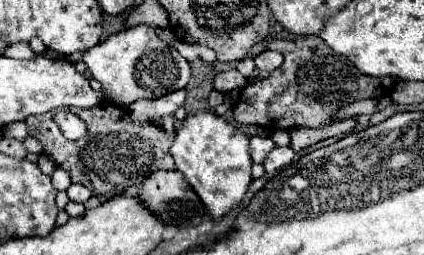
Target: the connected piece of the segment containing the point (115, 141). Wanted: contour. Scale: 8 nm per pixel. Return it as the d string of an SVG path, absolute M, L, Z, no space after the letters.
M103 104L103 106L85 108L85 110L71 108L71 112L75 112L79 118L83 118L89 128L85 138L81 138L77 142L69 142L63 134L57 134L57 124L53 122L55 112L57 110L27 118L25 120L27 130L31 136L35 136L43 144L43 152L57 166L61 166L75 184L87 186L93 196L113 198L115 194L121 194L123 190L137 186L145 178L145 168L147 168L147 172L155 172L159 168L175 170L173 158L169 154L175 134L165 132L157 124L143 126L143 122L131 122L127 108L123 108L123 106Z

